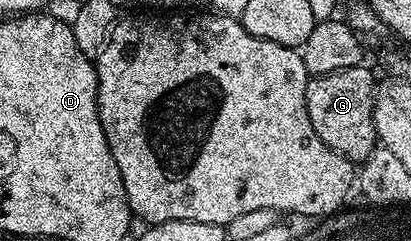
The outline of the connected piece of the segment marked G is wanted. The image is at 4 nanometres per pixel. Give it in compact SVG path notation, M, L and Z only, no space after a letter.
M363 65L331 75L316 75L306 84L306 108L312 129L316 129L316 137L320 137L331 151L351 161L367 159L378 143L374 128L376 82L368 67Z

